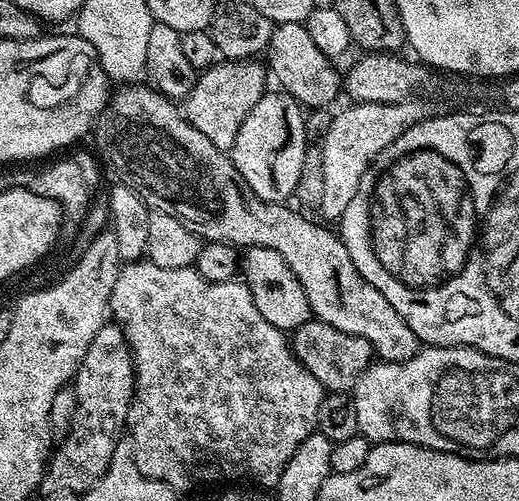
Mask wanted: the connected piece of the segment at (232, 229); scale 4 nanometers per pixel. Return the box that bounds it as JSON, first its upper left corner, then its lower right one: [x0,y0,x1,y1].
[94,82,422,363]

